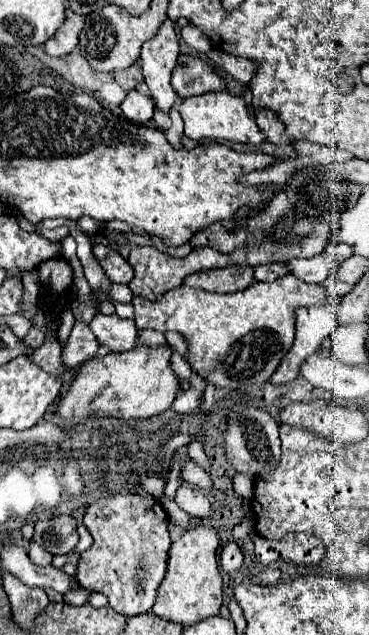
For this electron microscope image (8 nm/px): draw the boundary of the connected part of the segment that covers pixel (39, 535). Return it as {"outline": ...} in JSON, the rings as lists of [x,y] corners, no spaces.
{"outline":[[[59,514],[47,520],[35,522],[35,534],[33,540],[45,548],[47,552],[55,554],[69,554],[75,544],[79,542],[79,534],[75,530],[75,520],[71,516]]]}

